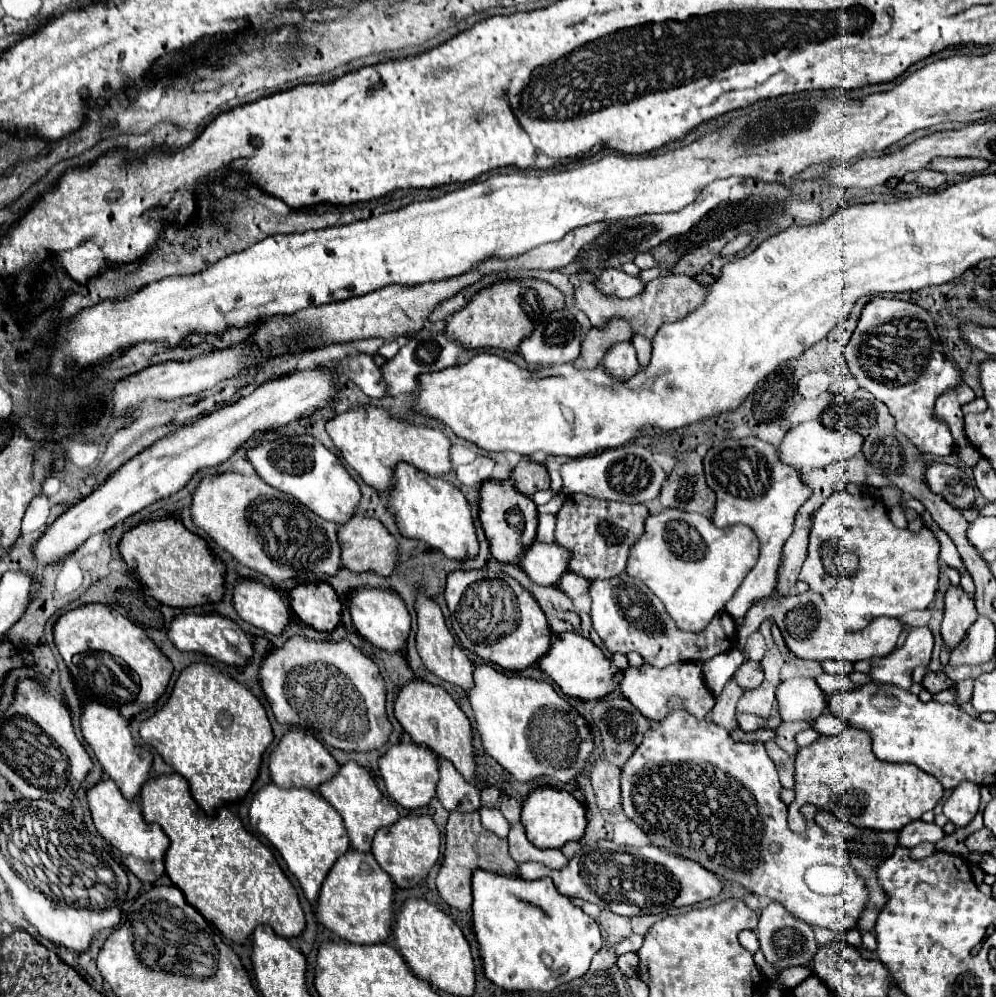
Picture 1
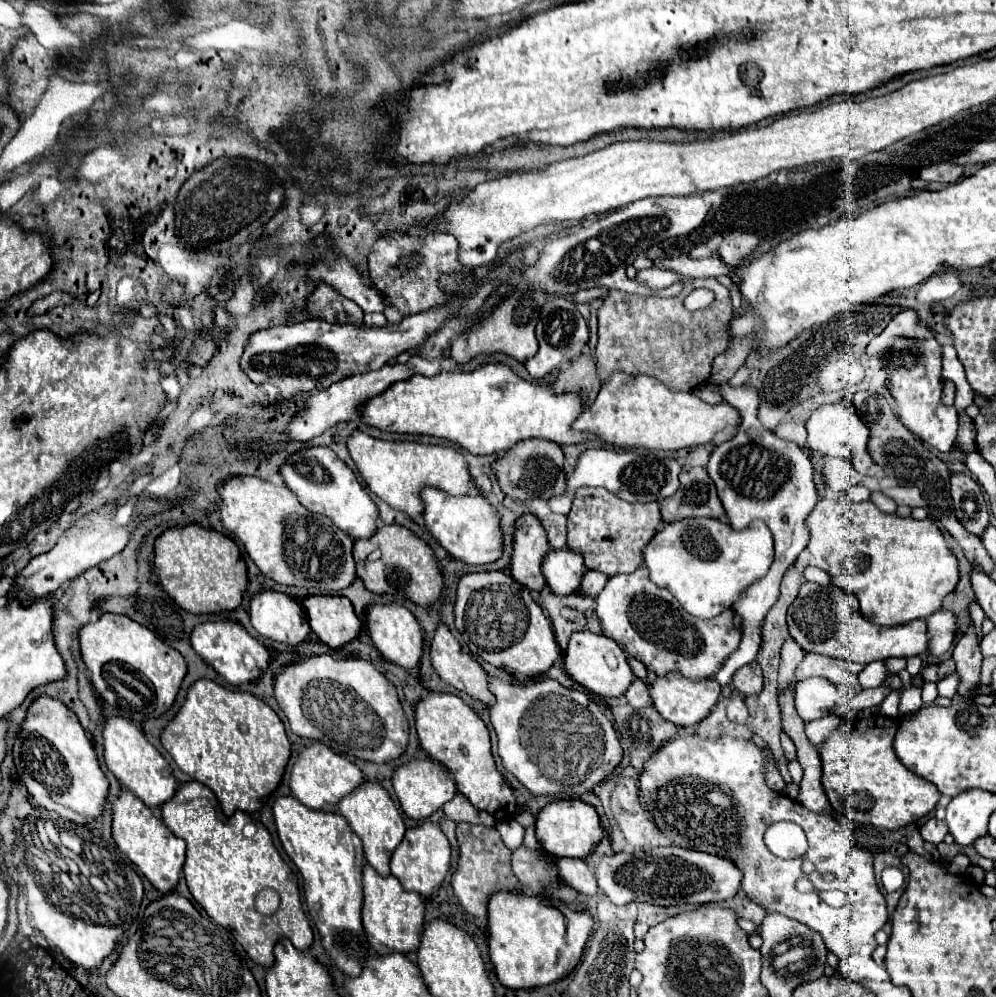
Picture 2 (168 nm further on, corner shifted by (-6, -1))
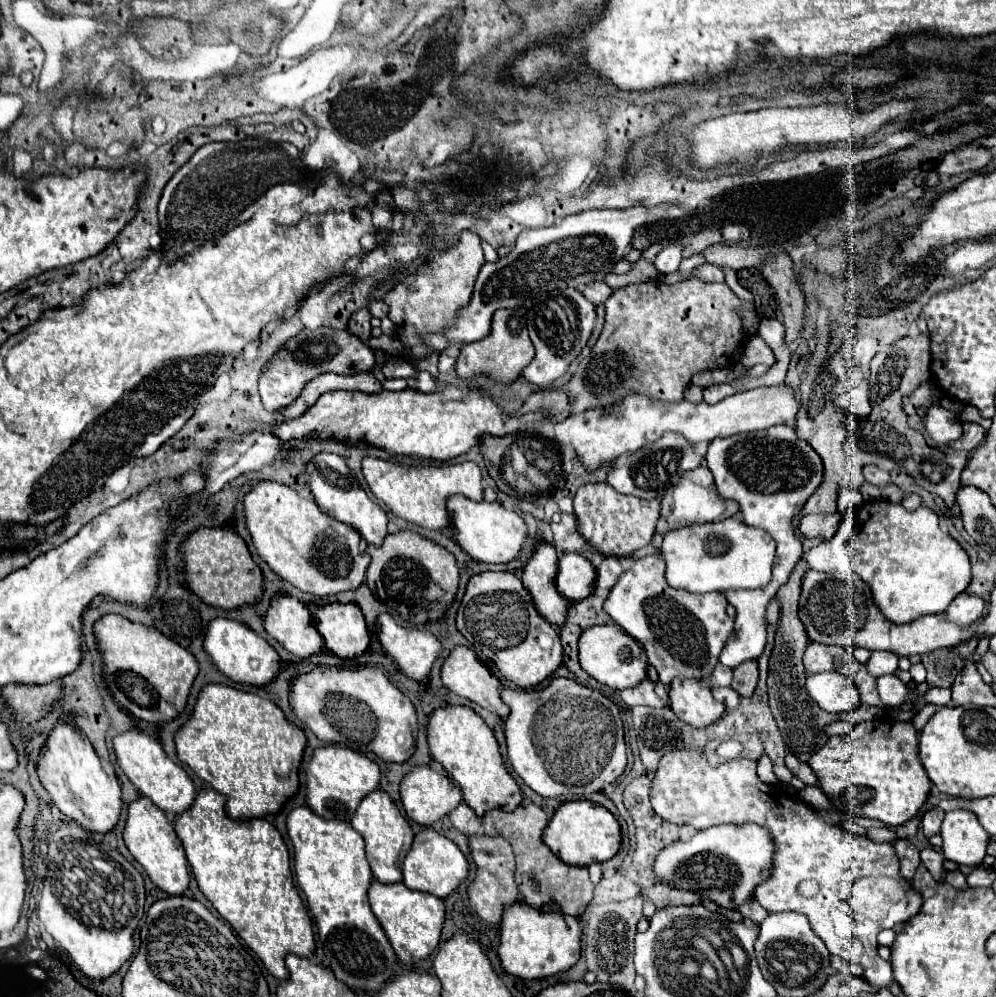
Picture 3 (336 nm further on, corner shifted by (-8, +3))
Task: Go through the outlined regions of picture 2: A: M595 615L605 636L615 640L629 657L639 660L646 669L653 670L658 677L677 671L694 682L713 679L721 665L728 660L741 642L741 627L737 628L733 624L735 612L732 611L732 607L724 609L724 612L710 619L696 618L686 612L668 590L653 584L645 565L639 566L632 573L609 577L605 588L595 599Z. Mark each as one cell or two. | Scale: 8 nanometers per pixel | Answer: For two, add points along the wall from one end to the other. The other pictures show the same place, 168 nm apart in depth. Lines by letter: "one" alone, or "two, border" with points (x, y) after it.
A: one

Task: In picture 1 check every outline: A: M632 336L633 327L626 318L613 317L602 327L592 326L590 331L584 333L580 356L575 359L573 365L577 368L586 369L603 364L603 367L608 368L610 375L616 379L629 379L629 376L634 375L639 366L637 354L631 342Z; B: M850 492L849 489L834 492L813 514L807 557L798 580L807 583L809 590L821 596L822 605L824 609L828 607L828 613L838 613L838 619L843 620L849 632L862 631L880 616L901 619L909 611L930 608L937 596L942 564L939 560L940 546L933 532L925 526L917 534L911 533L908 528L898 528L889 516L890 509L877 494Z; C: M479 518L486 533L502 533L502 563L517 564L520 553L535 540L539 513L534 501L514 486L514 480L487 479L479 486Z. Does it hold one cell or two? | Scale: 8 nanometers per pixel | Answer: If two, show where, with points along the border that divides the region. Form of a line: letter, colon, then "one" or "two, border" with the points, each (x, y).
A: two, border (630, 340), (614, 342), (603, 354), (603, 363)
B: one
C: one

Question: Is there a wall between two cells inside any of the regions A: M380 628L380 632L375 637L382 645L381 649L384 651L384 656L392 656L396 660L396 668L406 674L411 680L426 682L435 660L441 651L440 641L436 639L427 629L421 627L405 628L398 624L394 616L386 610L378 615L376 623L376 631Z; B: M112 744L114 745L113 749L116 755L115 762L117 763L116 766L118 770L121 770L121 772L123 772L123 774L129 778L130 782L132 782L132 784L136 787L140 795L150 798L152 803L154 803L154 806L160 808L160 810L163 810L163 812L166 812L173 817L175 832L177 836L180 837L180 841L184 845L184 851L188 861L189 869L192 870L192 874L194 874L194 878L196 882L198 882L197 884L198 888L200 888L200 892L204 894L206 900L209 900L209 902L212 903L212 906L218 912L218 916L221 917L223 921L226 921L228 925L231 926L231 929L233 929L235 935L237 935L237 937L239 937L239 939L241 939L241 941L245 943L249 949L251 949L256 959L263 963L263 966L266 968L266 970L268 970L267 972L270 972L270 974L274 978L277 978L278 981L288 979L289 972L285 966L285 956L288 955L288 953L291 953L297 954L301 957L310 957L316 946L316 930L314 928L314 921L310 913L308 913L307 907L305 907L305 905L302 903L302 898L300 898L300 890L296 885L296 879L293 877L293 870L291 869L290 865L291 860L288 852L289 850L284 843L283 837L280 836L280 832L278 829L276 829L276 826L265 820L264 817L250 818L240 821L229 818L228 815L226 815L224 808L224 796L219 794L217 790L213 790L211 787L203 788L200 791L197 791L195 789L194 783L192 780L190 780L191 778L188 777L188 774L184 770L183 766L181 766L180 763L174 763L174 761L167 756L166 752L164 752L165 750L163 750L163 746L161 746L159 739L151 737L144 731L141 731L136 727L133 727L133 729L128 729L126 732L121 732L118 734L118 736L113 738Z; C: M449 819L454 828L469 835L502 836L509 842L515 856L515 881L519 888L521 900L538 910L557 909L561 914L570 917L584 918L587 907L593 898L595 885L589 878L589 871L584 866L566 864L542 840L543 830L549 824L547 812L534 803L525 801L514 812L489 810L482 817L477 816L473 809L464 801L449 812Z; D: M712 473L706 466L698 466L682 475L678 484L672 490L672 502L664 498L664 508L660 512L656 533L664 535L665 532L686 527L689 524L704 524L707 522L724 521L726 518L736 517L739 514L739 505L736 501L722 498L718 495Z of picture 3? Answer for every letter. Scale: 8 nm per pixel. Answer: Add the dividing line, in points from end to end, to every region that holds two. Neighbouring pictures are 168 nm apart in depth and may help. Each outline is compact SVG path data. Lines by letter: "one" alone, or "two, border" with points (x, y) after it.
A: one
B: two, border (197, 791), (191, 804), (180, 813), (172, 816)
C: one
D: one

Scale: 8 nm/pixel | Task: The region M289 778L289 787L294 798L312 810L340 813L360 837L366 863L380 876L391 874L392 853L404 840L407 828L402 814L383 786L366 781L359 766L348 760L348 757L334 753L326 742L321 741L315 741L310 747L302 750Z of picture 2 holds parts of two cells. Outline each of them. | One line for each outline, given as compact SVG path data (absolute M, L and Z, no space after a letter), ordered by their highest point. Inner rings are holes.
M315 741L310 747L302 750L289 778L289 787L294 798L307 808L328 813L337 813L337 804L366 781L359 766L348 760L348 757L334 753L326 742L321 741Z
M364 781L354 792L345 796L337 804L337 813L350 825L350 828L360 837L363 844L365 861L370 864L380 876L388 876L390 871L390 859L398 845L404 840L407 830L402 814L396 804L390 798L390 794L380 784Z

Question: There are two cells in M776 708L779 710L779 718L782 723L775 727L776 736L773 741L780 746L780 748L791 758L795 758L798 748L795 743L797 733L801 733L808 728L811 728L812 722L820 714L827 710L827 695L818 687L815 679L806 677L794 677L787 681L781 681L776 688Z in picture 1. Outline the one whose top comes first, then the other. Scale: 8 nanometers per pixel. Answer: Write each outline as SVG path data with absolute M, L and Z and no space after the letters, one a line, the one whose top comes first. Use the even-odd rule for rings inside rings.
M794 677L781 681L775 696L783 723L814 721L827 710L827 695L812 678Z
M789 722L789 723L779 723L778 727L775 727L776 736L773 741L780 746L780 748L791 758L795 758L798 748L795 743L795 738L797 733L801 733L808 728L811 728L812 722Z

